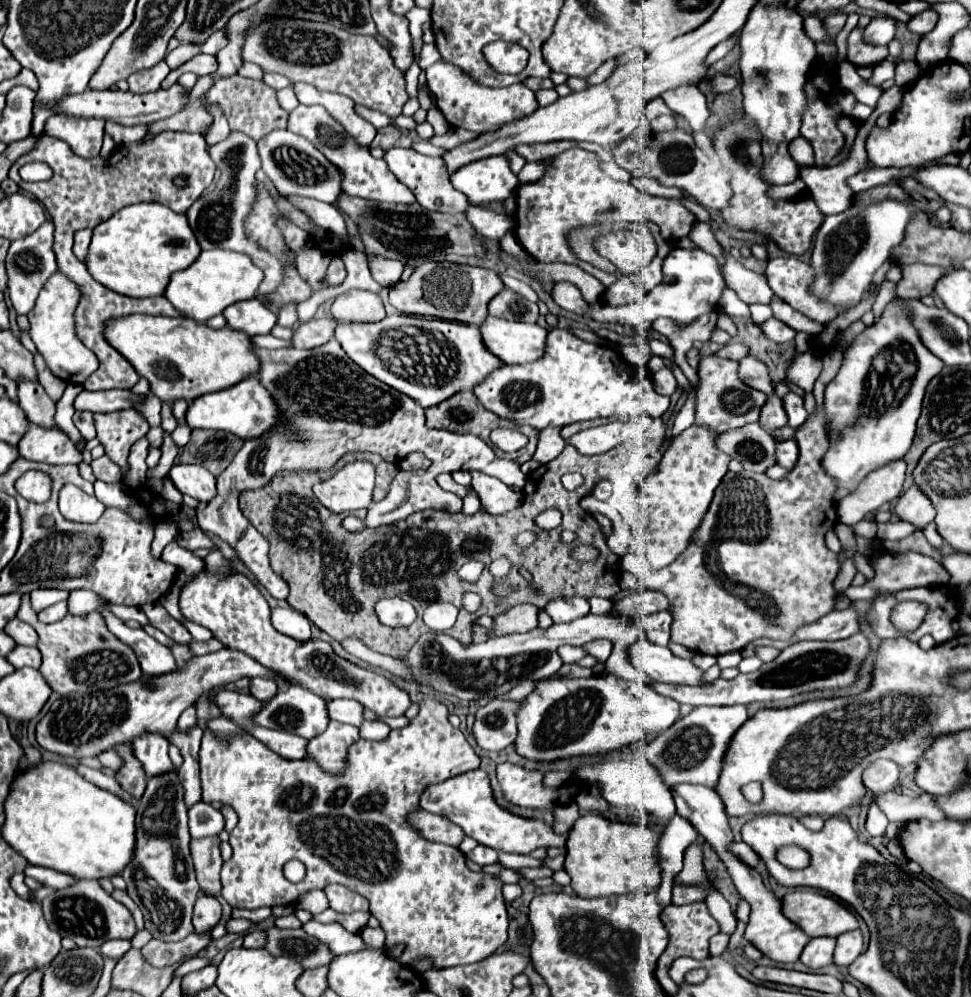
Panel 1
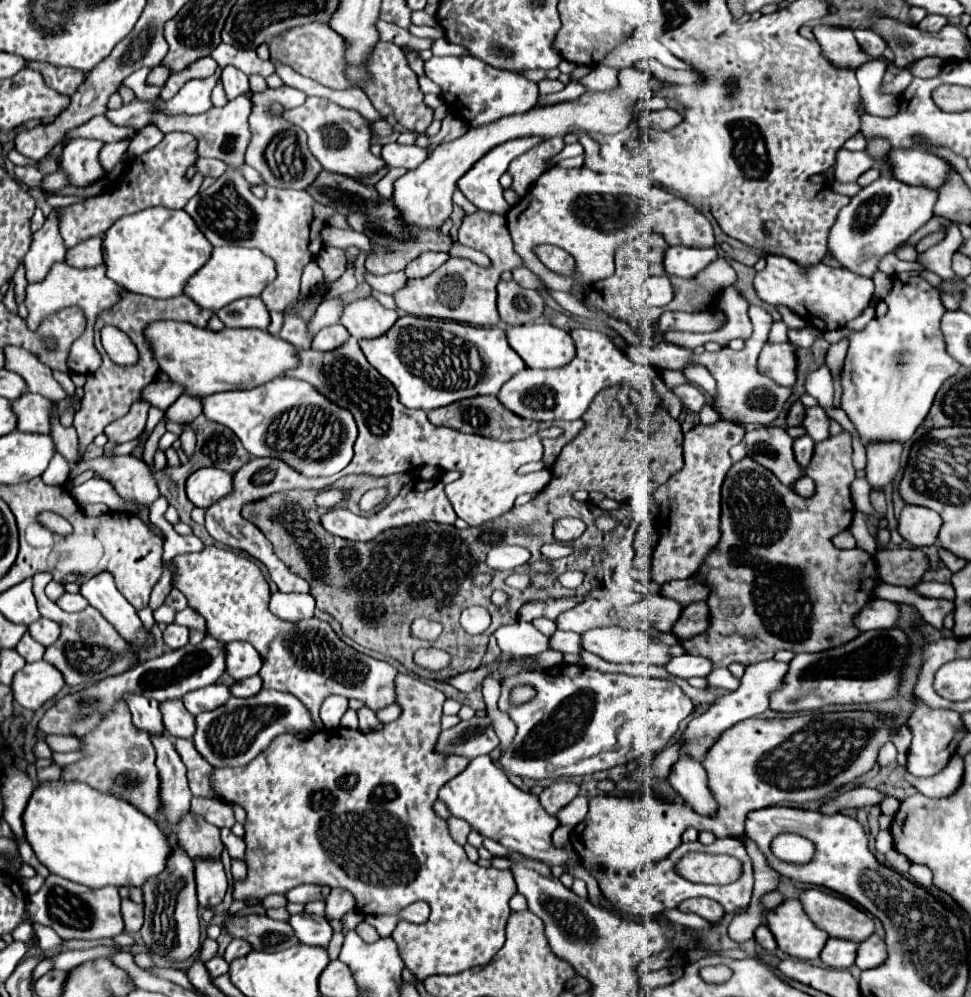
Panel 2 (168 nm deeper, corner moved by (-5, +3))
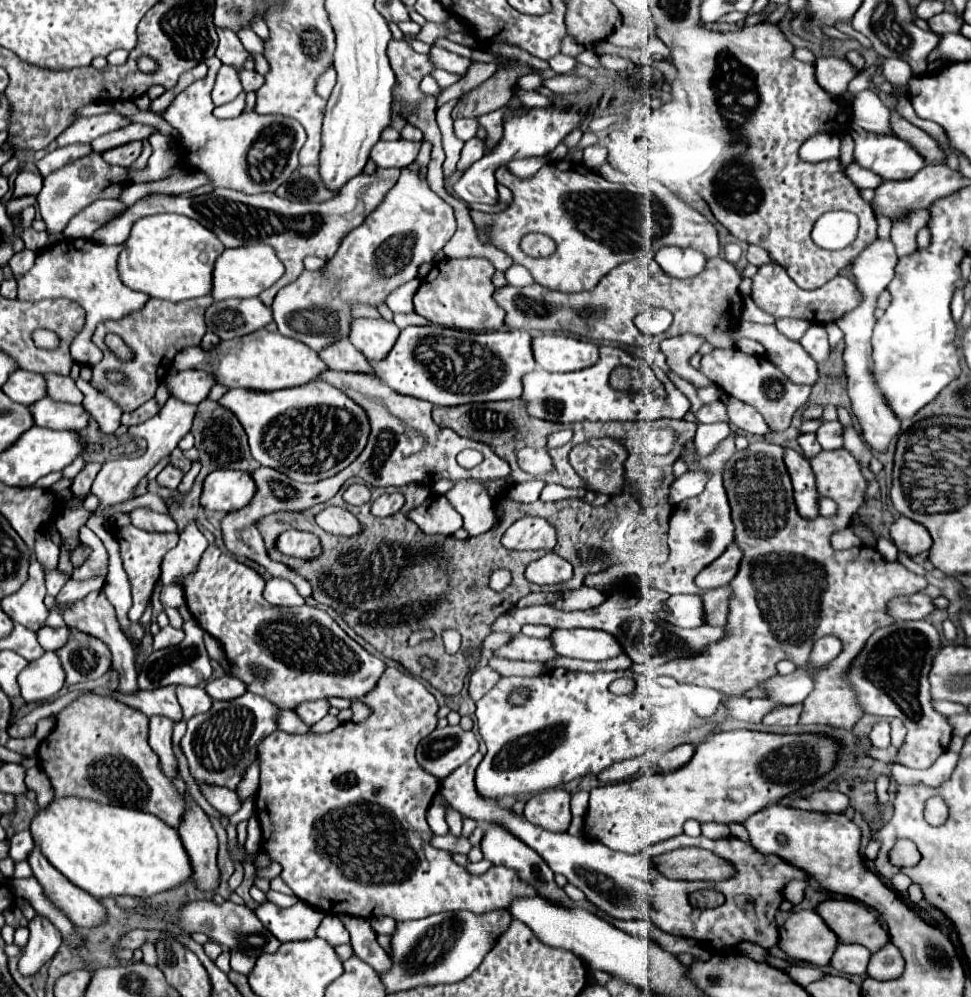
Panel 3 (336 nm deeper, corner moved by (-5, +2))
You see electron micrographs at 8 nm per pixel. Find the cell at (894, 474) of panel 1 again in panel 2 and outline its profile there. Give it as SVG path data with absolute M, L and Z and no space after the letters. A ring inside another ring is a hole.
M870 444L866 448L868 464L866 464L866 480L872 490L882 490L892 484L900 470L902 444Z

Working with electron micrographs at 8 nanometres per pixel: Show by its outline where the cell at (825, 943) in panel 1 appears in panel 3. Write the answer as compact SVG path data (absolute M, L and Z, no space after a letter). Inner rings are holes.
M840 943L834 957L832 957L832 967L838 973L846 975L864 975L866 967L870 961L870 951L862 945L844 945Z

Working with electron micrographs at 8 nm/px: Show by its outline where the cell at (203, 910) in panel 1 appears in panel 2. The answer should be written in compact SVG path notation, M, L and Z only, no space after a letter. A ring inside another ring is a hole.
M200 860L196 862L196 884L198 902L202 908L214 908L222 902L228 882L220 860Z

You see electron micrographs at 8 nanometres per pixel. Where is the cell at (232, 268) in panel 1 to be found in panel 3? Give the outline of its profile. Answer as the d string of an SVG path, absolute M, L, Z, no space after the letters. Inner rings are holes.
M242 245L236 249L226 249L214 267L212 297L232 299L232 297L258 297L264 289L272 287L284 275L284 265L270 245Z

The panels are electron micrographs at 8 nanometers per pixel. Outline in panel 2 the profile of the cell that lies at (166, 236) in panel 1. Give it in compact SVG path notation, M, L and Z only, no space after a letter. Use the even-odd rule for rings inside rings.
M156 206L116 220L104 234L102 252L108 278L118 286L152 298L172 298L182 294L186 280L206 264L212 244L196 228L188 212Z

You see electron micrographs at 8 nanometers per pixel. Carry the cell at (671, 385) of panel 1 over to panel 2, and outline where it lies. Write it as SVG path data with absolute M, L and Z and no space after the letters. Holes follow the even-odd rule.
M680 384L680 386L672 388L672 392L680 398L680 402L682 402L688 410L694 410L694 412L700 412L702 404L706 402L704 394L702 394L694 384Z

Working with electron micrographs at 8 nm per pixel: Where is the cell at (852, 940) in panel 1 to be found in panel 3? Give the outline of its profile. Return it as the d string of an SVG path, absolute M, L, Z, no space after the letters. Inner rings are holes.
M888 943L886 947L882 947L882 951L870 957L868 975L872 979L880 979L880 981L896 979L902 975L902 971L904 971L904 957L892 943Z

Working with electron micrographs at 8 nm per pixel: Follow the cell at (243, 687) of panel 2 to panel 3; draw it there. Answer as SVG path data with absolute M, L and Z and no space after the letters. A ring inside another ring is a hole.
M222 675L220 679L212 679L206 683L204 691L214 699L214 701L228 701L228 699L236 699L242 693L246 693L246 687L242 685L242 681L238 681L236 677L230 675Z

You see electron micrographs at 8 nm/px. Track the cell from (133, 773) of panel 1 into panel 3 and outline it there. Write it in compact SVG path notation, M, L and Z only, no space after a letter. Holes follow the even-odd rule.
M86 693L74 699L66 709L58 713L58 721L52 733L38 747L38 763L52 783L54 797L80 797L102 805L136 809L160 817L170 827L178 827L184 805L174 789L170 789L168 777L158 765L158 755L146 741L146 721L148 717L142 717L142 713L138 713L136 709L122 705L120 701L110 701L108 697Z

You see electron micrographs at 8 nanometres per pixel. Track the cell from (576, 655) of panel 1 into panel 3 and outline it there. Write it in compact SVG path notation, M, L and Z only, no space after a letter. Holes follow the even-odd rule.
M490 633L480 643L480 649L496 649L498 645L502 645L502 641L510 641L510 635L506 635L506 633Z

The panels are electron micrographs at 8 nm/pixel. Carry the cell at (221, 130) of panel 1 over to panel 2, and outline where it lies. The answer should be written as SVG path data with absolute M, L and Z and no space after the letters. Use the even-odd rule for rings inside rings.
M226 66L222 70L222 86L224 86L224 94L226 100L234 100L240 94L248 94L250 86L248 86L248 76L244 72L240 72L234 66Z

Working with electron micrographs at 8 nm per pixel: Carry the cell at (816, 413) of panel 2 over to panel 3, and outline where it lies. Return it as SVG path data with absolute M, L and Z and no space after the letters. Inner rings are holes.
M826 421L820 429L818 429L818 441L822 445L822 449L826 451L834 451L834 449L840 449L844 447L844 439L842 439L842 433L844 433L844 427L838 423L838 421Z

